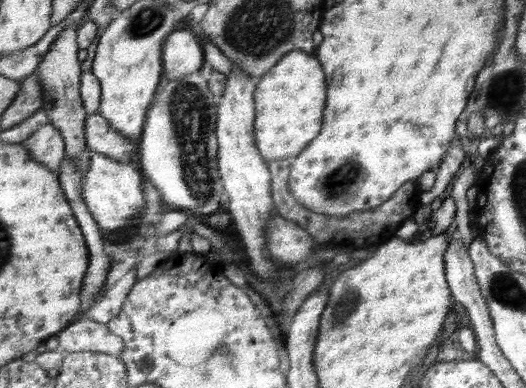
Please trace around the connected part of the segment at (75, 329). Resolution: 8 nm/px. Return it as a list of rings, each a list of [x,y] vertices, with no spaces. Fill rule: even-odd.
[[[92,319],[78,320],[57,336],[59,345],[69,353],[96,351],[118,355],[124,350],[124,340],[110,332],[106,324]]]

